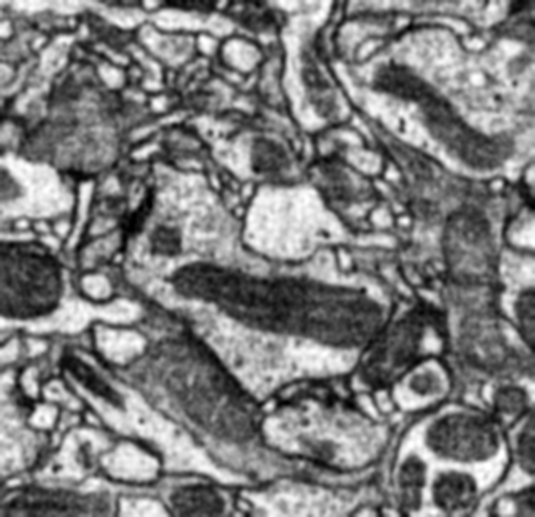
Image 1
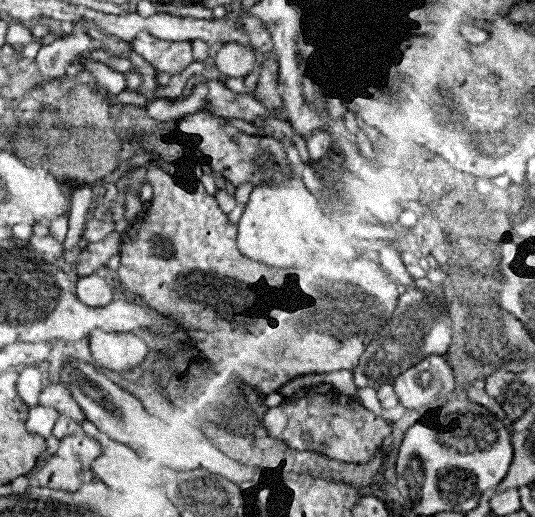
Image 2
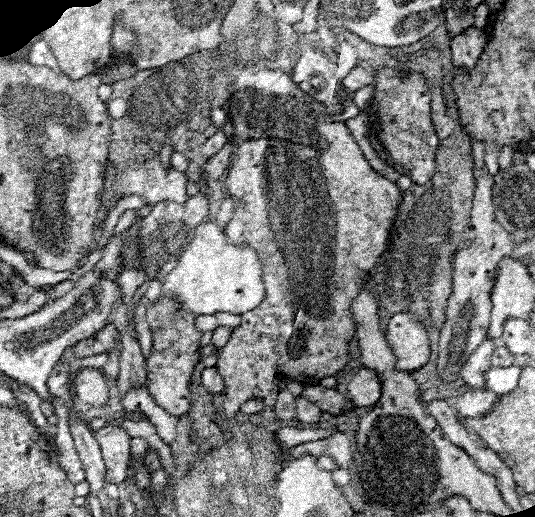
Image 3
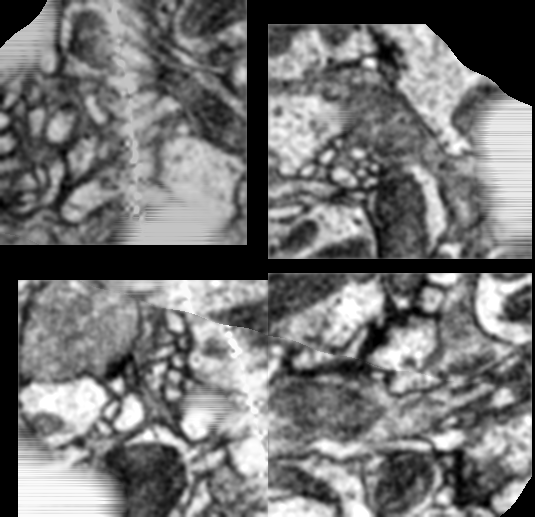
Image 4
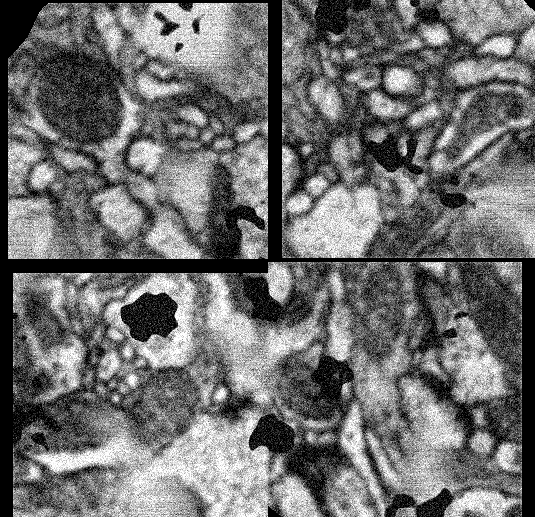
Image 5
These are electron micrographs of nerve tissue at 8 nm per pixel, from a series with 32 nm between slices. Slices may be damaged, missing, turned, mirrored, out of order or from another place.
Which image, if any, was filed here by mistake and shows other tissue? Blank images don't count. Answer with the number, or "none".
none

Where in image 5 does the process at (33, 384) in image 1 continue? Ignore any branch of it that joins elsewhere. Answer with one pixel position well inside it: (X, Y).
(43, 176)

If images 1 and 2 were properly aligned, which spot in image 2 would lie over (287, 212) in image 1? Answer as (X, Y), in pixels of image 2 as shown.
(283, 218)

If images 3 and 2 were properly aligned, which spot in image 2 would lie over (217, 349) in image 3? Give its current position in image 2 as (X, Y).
(214, 189)

